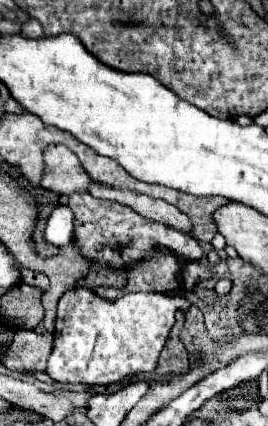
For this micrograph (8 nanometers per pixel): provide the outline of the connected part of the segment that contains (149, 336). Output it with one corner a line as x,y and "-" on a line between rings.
74,287
66,291
58,303
58,319
54,333
54,351
48,359
46,373
60,383
86,383
86,385
108,385
122,381
128,375
154,371
158,367
160,351
174,325
174,313
178,309
188,311
190,301
184,297
172,297
162,293
130,293
116,301
106,301
86,287

